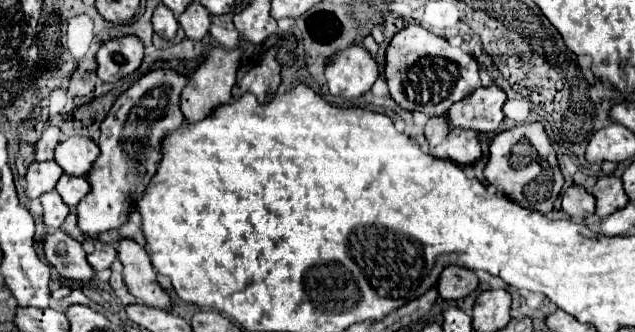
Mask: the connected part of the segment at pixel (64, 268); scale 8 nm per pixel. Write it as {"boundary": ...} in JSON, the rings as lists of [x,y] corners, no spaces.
{"boundary":[[[61,230],[57,234],[47,234],[45,256],[49,264],[55,266],[55,270],[67,280],[91,282],[95,278],[95,270],[87,262],[87,254],[81,244]]]}

